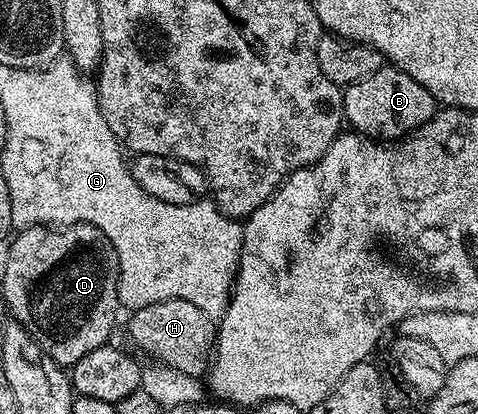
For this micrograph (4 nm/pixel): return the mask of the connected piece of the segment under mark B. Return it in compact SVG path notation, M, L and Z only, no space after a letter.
M385 66L370 78L343 89L344 120L361 136L370 140L391 142L399 140L422 127L438 111L438 101L432 97L426 86L418 86L410 74L401 68Z

